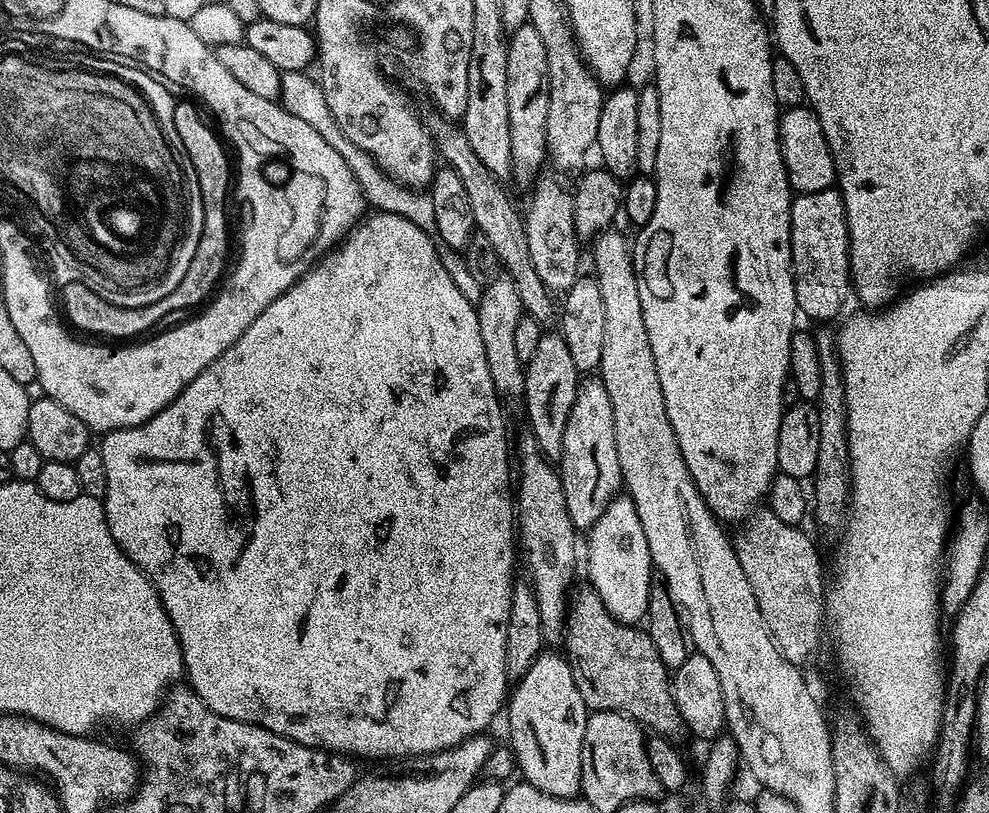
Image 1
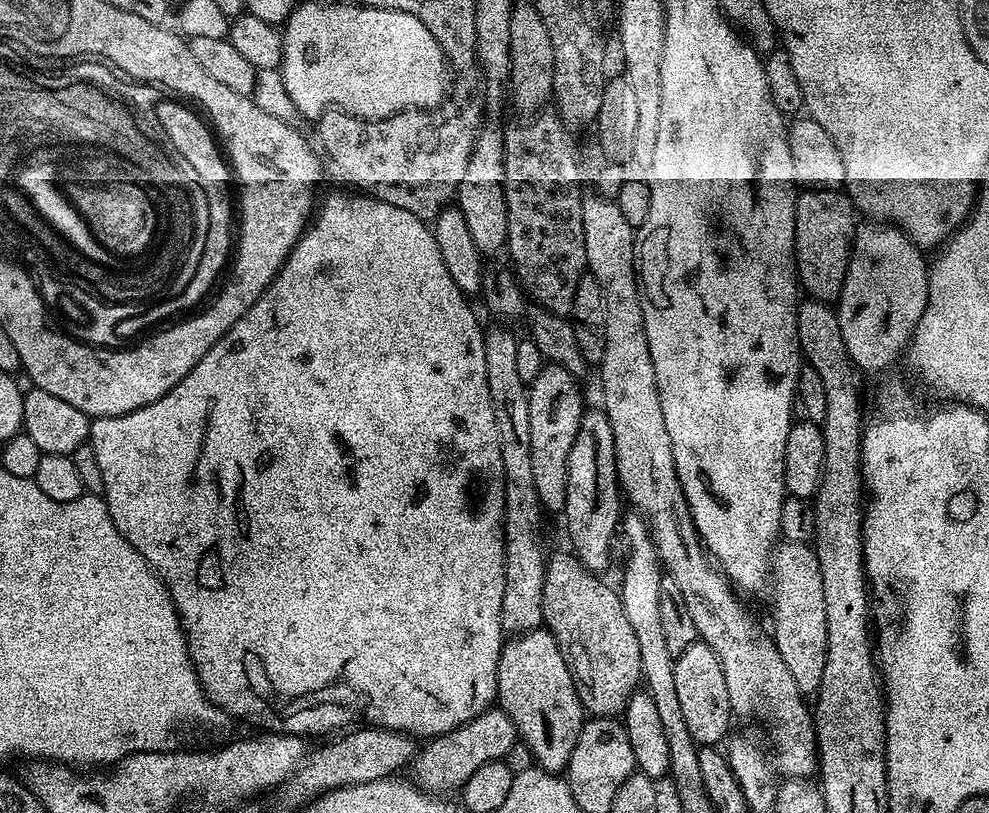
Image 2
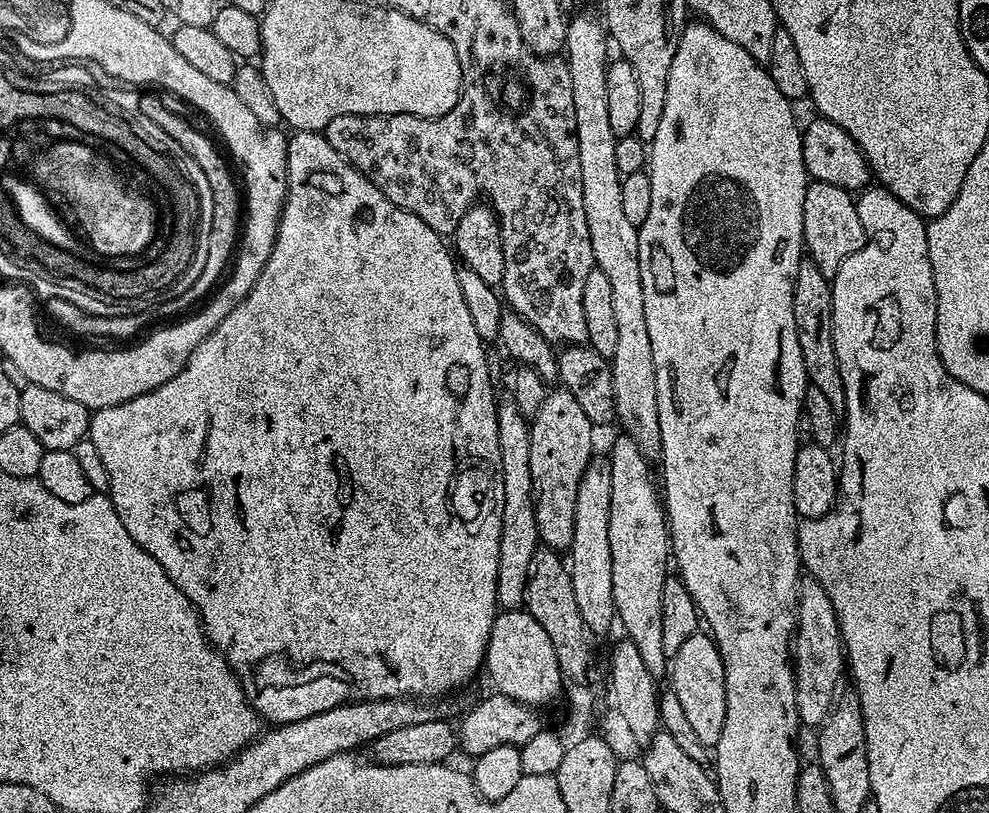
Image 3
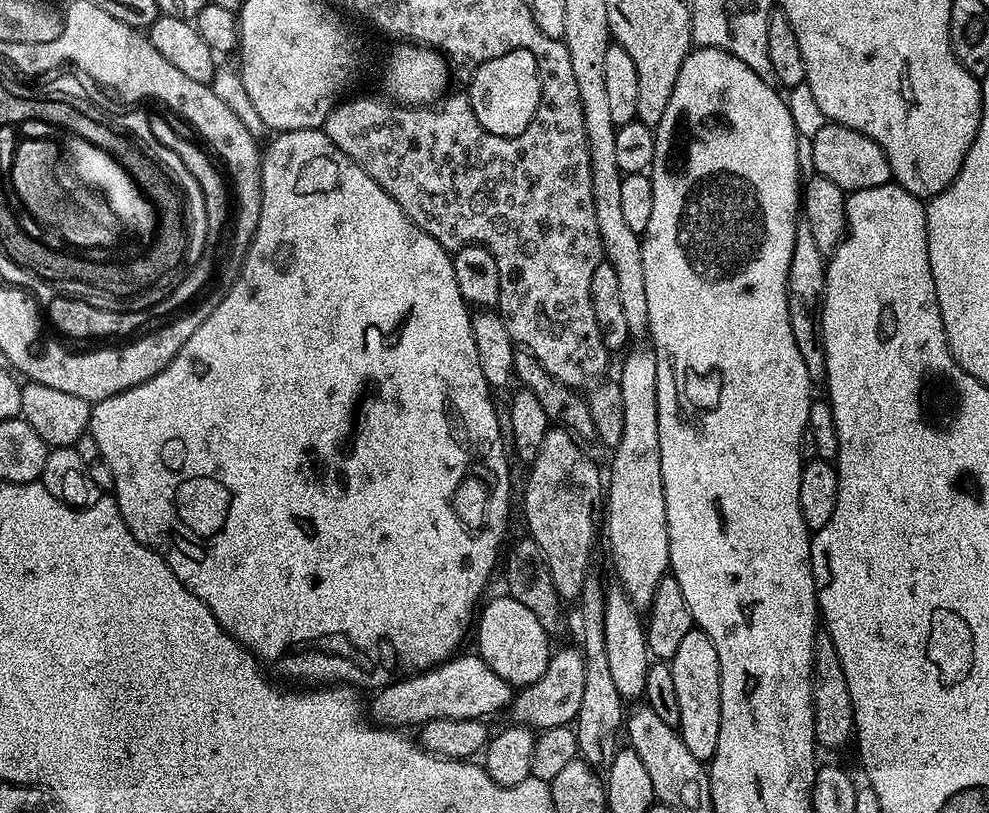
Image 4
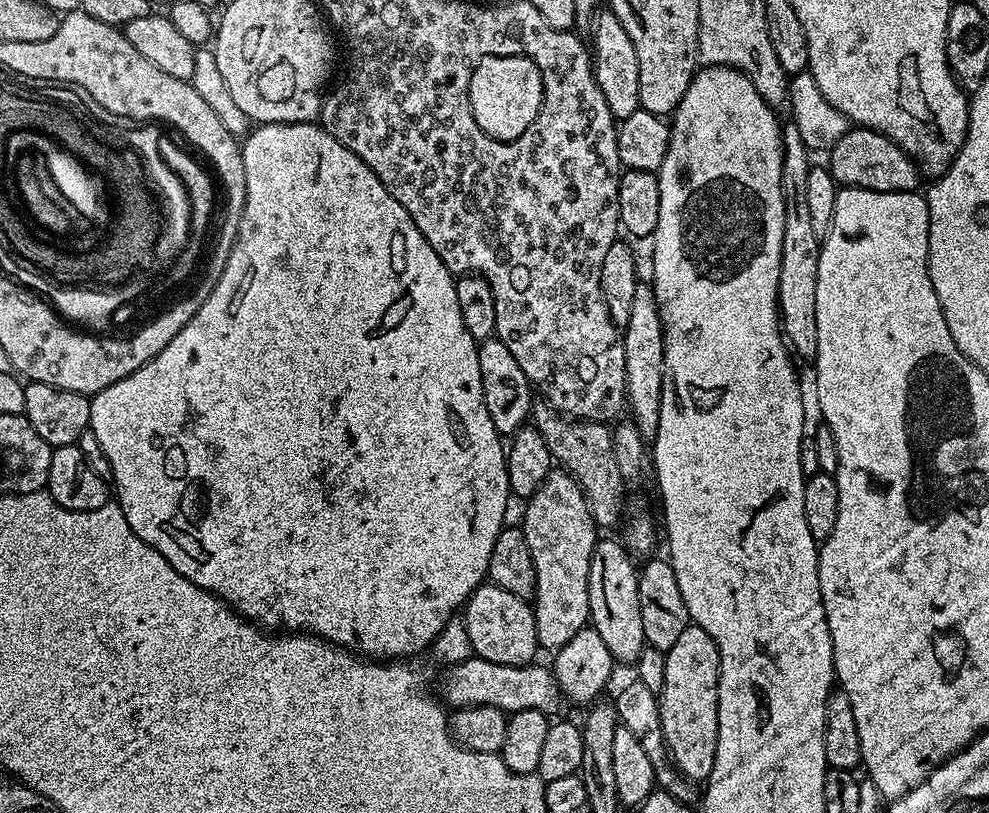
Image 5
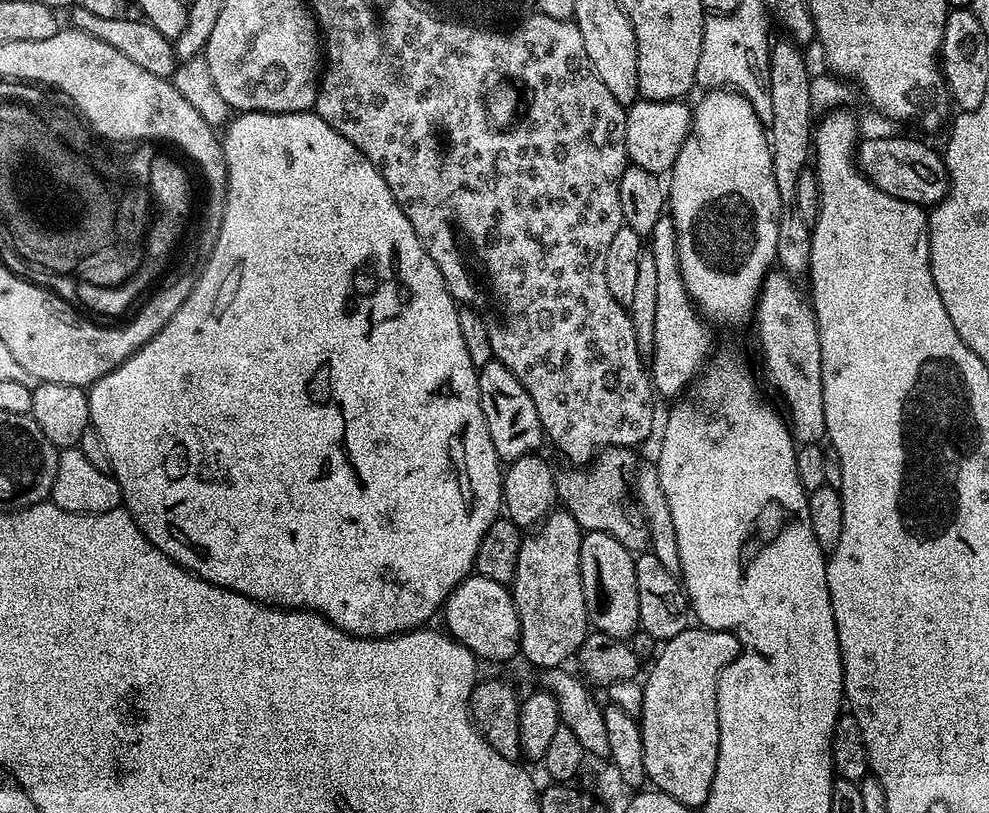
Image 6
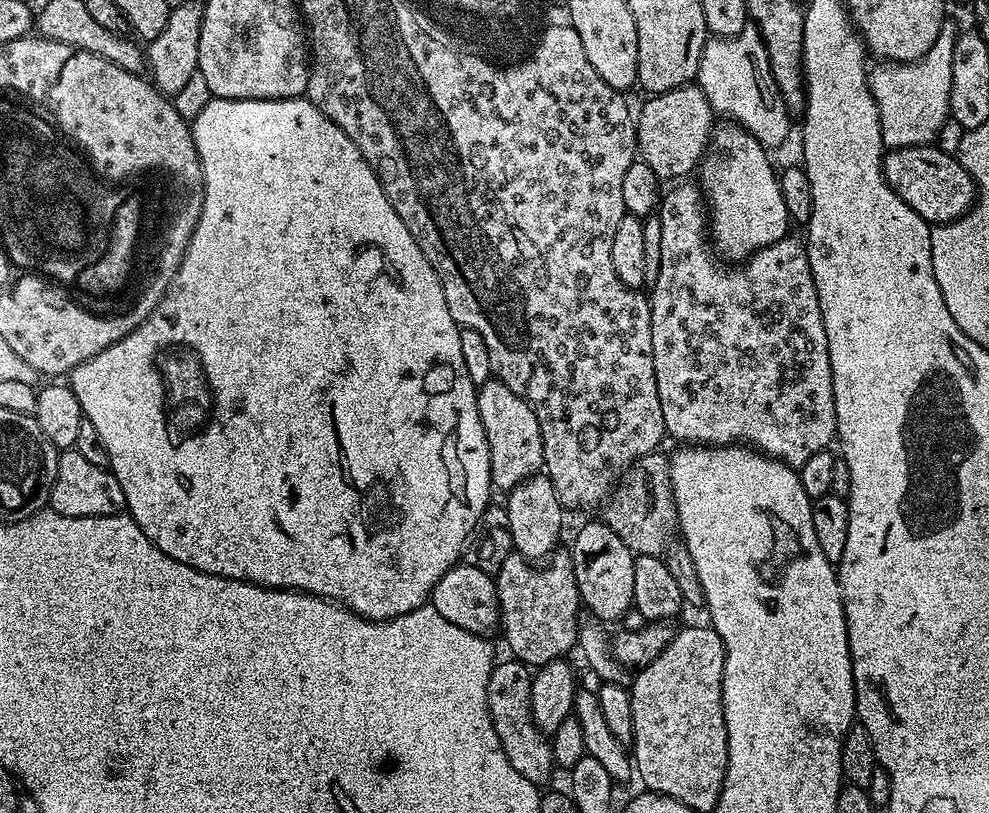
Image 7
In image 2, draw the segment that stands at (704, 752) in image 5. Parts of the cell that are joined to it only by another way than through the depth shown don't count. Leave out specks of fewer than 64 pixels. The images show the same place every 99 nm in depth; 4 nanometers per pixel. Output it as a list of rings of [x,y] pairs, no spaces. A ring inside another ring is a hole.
[[[697,642],[691,644],[682,655],[675,657],[675,662],[674,687],[678,693],[678,703],[682,706],[682,714],[686,718],[686,730],[690,730],[697,745],[719,745],[719,740],[723,741],[729,735],[728,727],[734,723],[734,717],[730,693],[726,690],[726,674],[722,674],[722,662],[718,662],[718,654],[714,654],[708,644]]]

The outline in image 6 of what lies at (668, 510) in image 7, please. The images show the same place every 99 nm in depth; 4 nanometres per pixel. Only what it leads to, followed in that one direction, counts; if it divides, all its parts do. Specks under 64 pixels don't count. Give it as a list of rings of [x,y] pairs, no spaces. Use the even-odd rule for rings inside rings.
[[[605,448],[587,466],[568,466],[565,467],[565,472],[557,471],[556,499],[562,505],[563,511],[569,512],[585,533],[602,531],[612,538],[618,538],[618,542],[622,542],[628,552],[639,554],[649,547],[648,523],[644,521],[644,515],[640,512],[640,505],[634,495],[634,473],[638,460],[632,454],[632,448]]]

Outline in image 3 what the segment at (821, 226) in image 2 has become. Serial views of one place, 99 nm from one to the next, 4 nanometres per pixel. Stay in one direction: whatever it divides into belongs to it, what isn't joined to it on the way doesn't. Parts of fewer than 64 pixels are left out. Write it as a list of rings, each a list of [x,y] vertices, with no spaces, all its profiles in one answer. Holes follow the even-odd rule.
[[[812,180],[806,190],[806,202],[802,210],[802,230],[807,259],[812,260],[814,266],[818,266],[818,270],[822,270],[822,274],[829,278],[836,276],[842,262],[846,262],[850,254],[862,250],[862,246],[868,240],[866,230],[862,226],[862,218],[858,218],[856,196],[847,192],[842,186],[830,186],[830,182],[818,182],[817,180]]]

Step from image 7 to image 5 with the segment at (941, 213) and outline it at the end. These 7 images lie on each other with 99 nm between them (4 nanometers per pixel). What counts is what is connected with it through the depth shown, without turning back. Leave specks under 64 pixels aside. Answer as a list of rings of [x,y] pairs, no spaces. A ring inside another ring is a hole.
[[[852,126],[849,129],[849,132],[842,133],[837,140],[835,137],[834,143],[826,156],[826,159],[828,159],[826,167],[831,172],[832,177],[835,178],[837,185],[846,188],[865,188],[875,192],[914,192],[921,187],[919,184],[920,180],[922,181],[922,173],[916,167],[916,161],[900,149],[893,140],[869,128]]]

